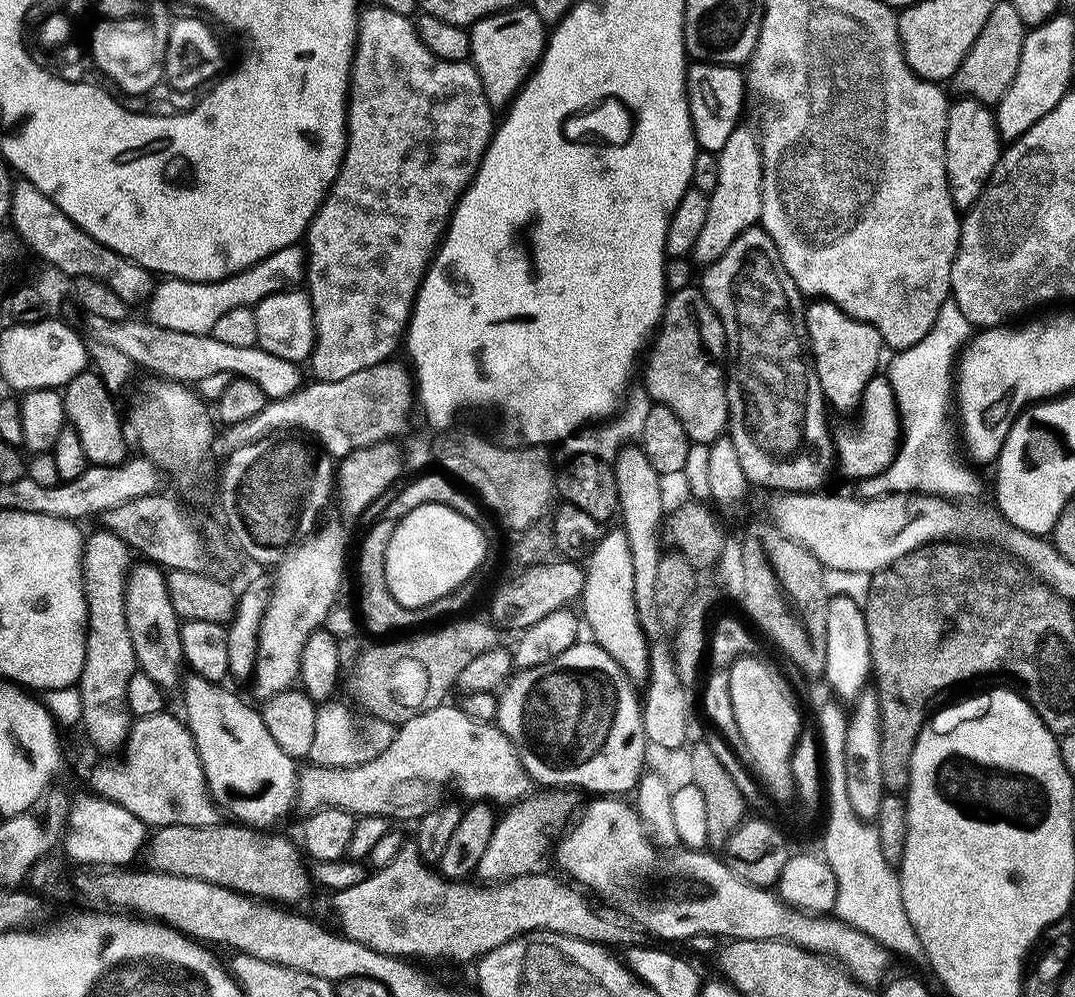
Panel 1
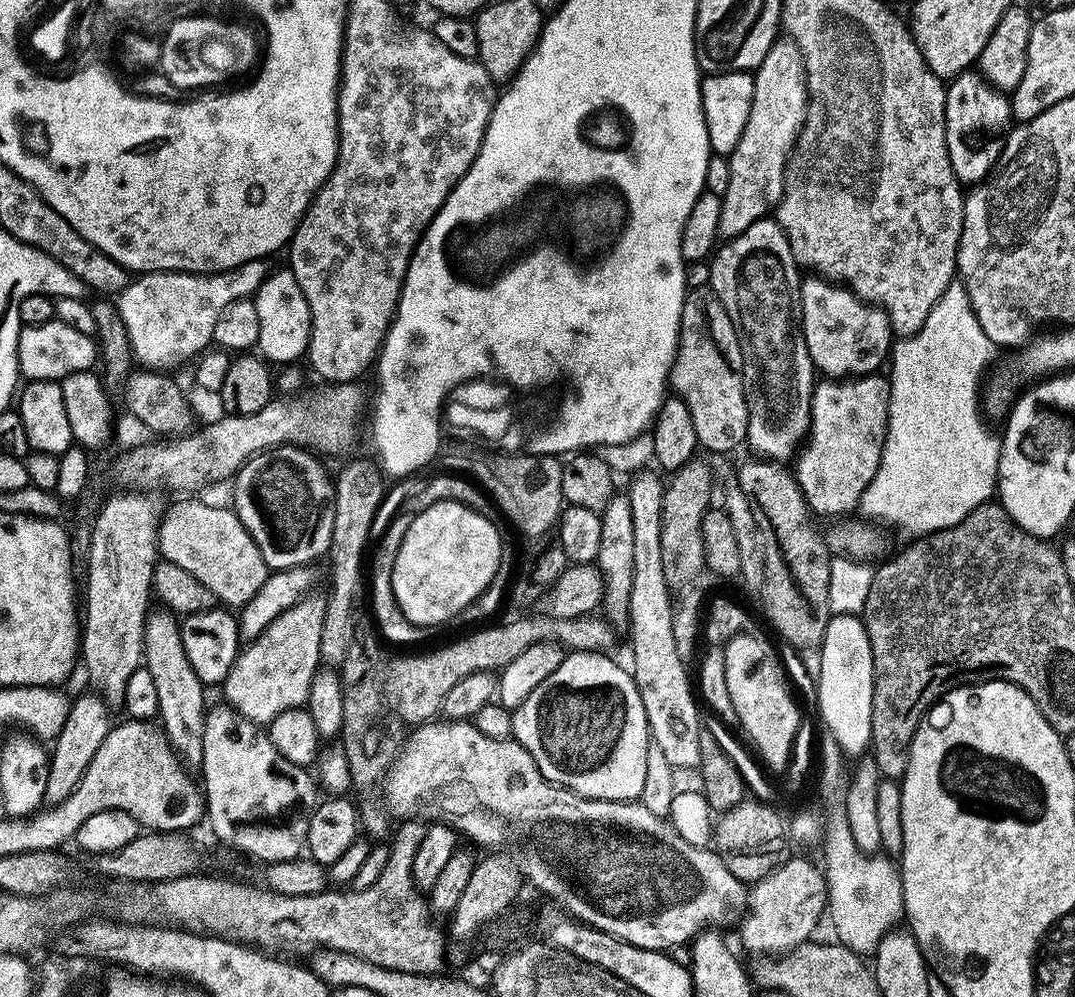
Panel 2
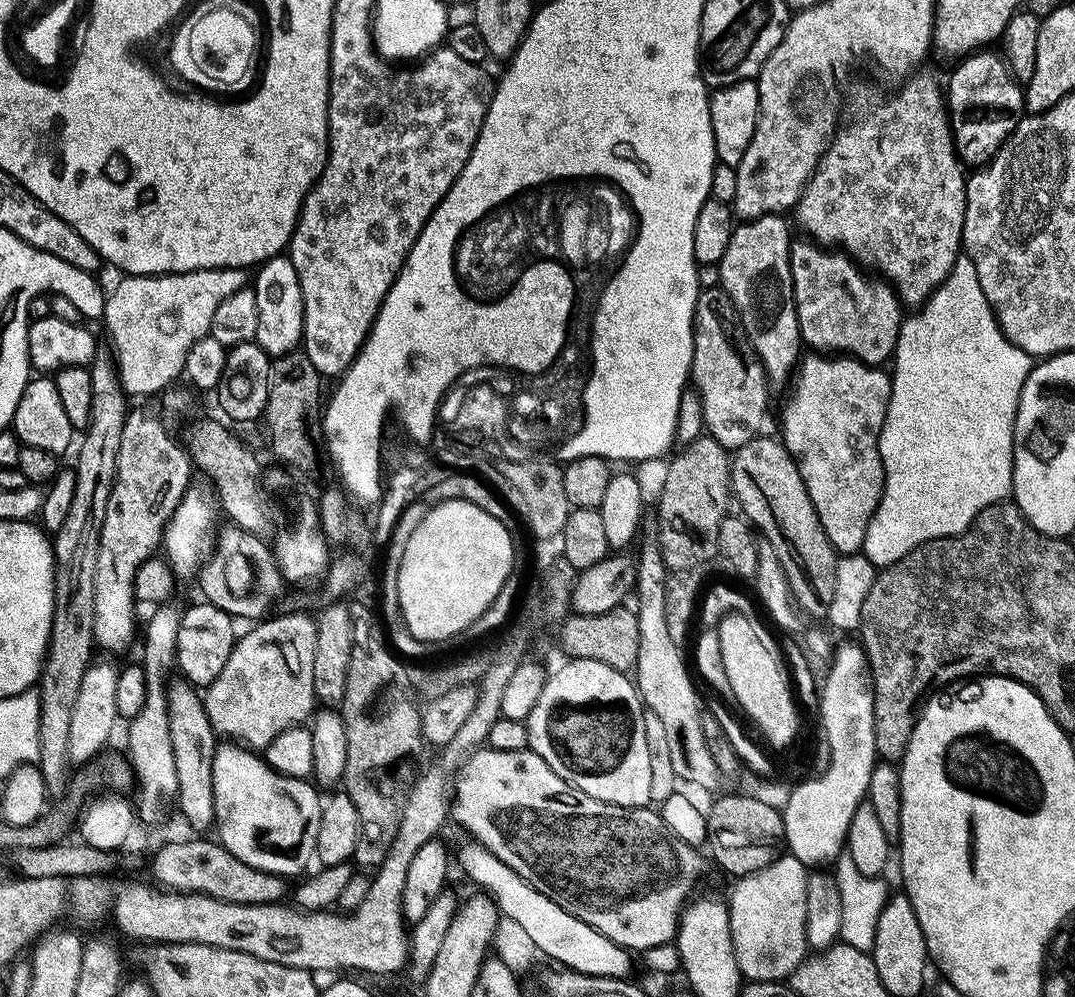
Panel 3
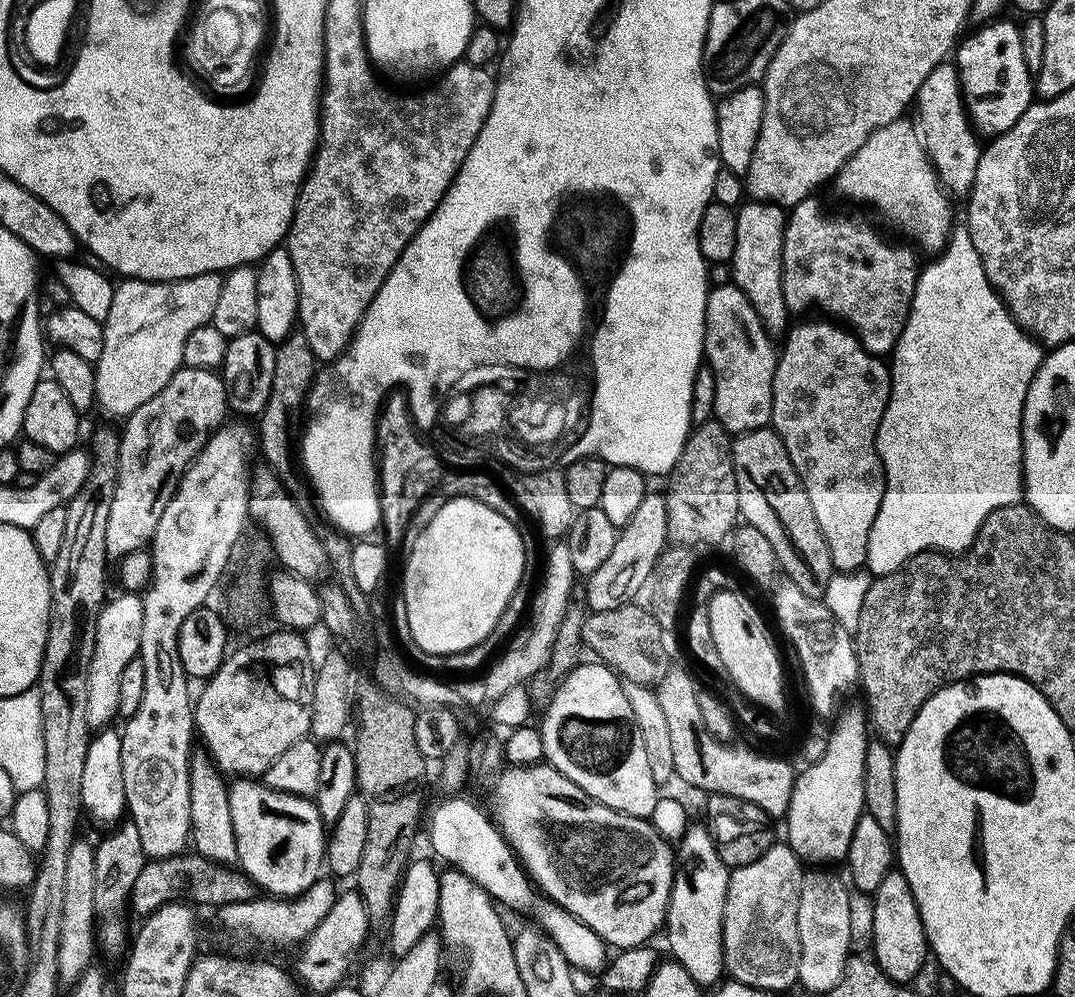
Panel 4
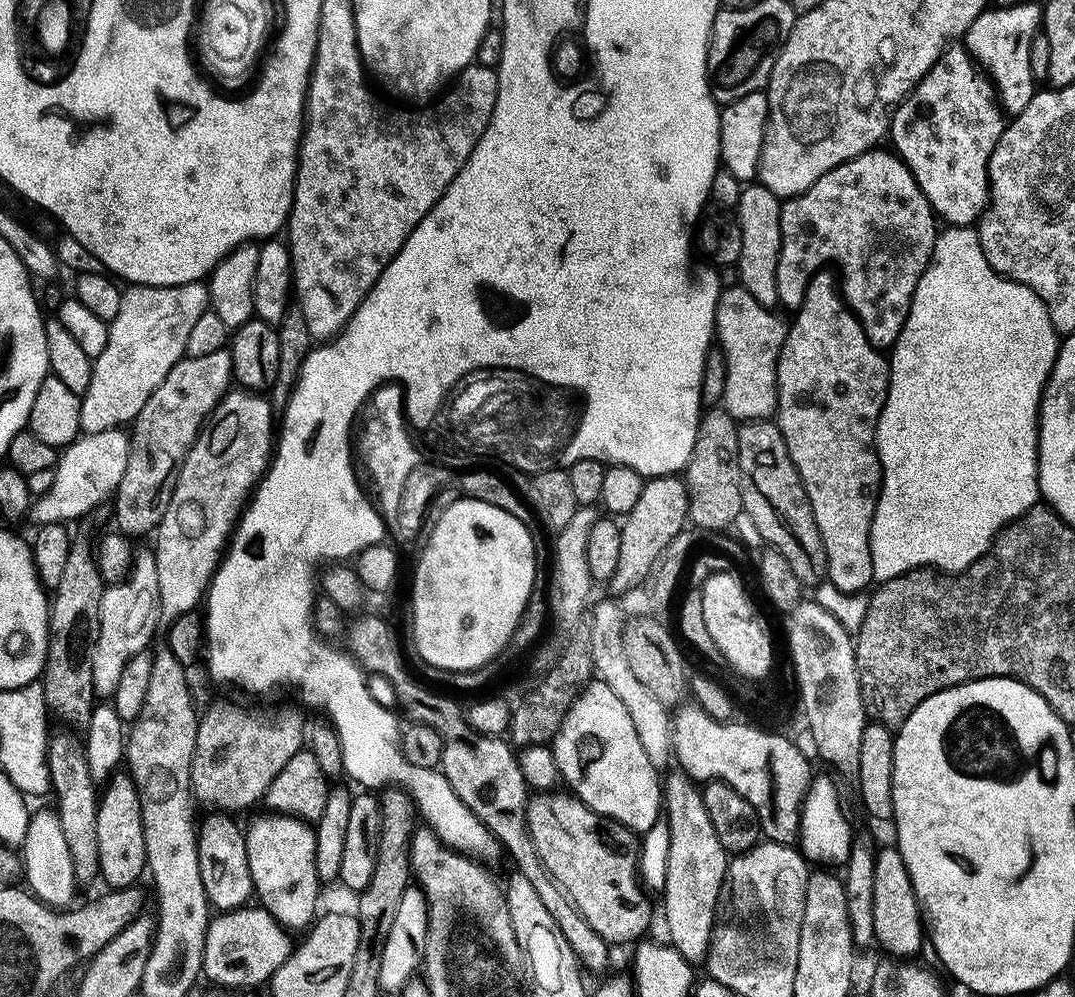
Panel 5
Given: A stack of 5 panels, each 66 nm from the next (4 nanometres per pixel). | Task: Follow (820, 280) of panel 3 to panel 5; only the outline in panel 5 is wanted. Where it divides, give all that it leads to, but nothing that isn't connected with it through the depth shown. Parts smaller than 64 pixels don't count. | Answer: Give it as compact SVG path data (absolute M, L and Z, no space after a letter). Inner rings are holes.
M880 151L863 152L858 158L854 158L842 166L838 166L838 170L830 170L830 174L826 174L826 178L818 178L818 182L814 182L814 186L810 186L810 190L806 190L801 196L788 198L783 201L783 208L781 210L782 250L781 258L778 259L777 298L781 305L784 306L785 304L786 307L792 308L791 310L801 308L806 299L806 290L808 289L808 284L812 281L812 277L821 270L827 269L829 267L828 263L833 260L834 263L840 264L841 270L844 271L844 276L842 275L842 295L847 300L852 313L862 322L862 326L866 330L870 342L878 349L891 350L896 347L898 338L910 318L914 294L918 290L918 286L922 282L922 278L934 258L938 235L938 227L936 228L938 217L930 206L926 194L918 186L914 174L910 171L907 164L900 159L895 151Z

